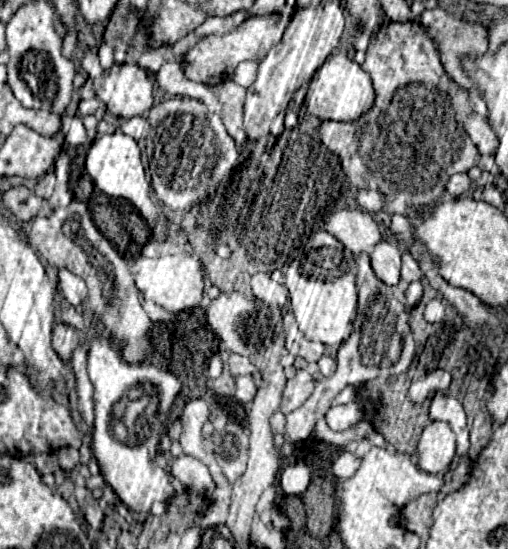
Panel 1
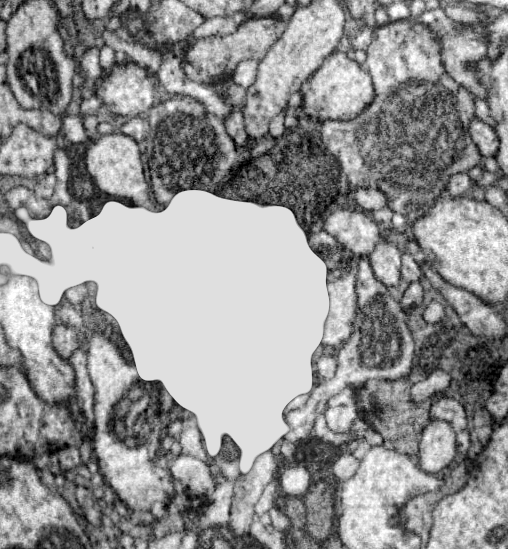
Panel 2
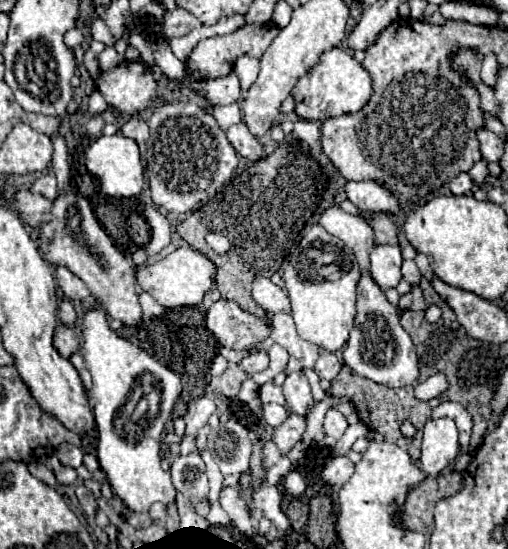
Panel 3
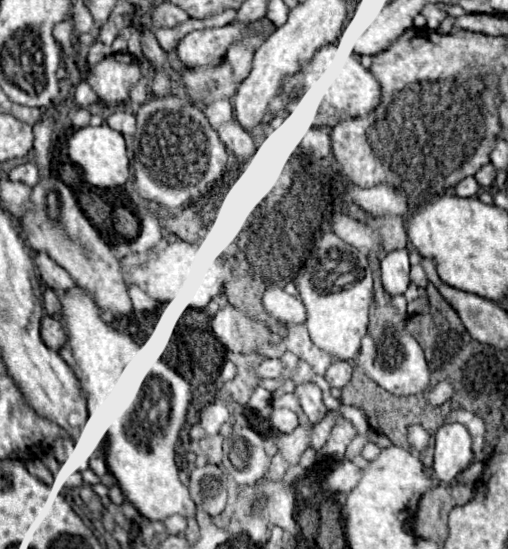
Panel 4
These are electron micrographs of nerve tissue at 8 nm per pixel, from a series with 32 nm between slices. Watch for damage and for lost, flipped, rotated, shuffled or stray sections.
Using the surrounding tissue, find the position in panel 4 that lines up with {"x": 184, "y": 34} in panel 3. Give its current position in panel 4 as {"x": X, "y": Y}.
{"x": 171, "y": 26}

